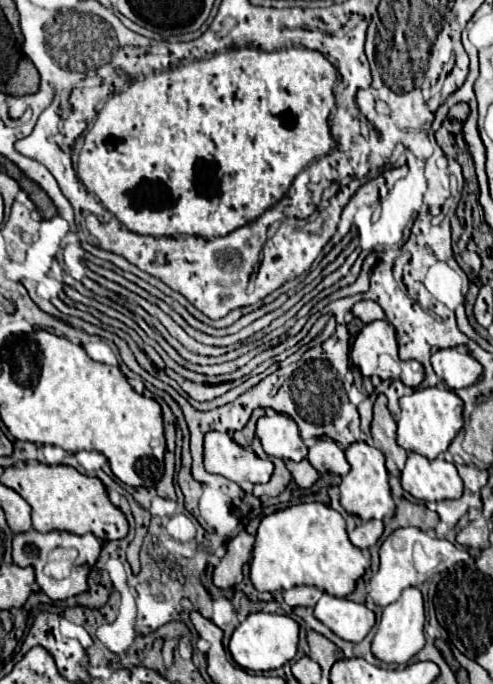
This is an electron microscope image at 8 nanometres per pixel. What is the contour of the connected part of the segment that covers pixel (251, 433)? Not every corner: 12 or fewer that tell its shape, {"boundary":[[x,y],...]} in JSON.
{"boundary":[[255,420],[233,434],[239,446],[251,446],[255,438]]}

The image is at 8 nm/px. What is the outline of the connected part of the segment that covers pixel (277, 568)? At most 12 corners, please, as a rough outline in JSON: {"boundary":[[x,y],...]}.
{"boundary":[[321,502],[265,516],[251,582],[335,598],[369,566]]}

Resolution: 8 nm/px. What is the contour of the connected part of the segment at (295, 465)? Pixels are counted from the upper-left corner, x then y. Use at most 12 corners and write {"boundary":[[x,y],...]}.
{"boundary":[[287,460],[287,468],[299,488],[311,488],[319,472],[309,464]]}

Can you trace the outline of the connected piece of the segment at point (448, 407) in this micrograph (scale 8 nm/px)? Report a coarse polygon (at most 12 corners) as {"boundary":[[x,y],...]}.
{"boundary":[[449,388],[403,396],[397,444],[429,460],[463,428]]}

